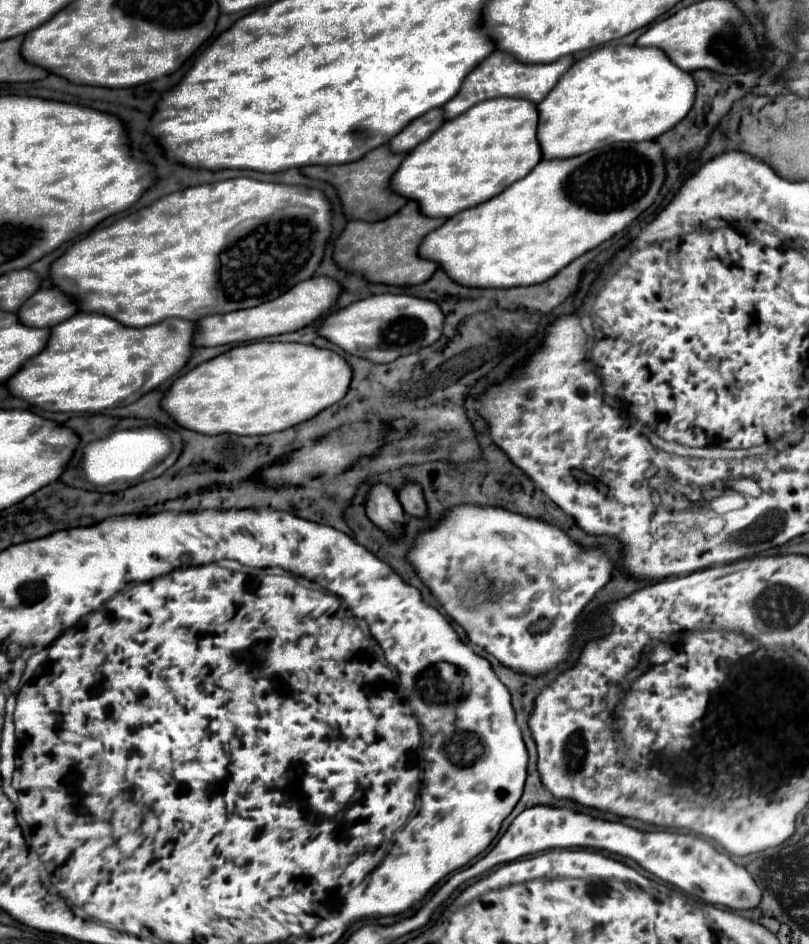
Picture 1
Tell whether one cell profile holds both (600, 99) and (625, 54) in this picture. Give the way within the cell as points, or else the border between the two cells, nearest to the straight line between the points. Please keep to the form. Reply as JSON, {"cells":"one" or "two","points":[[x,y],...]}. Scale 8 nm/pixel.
{"cells":"one","points":[[622,86],[636,62]]}

